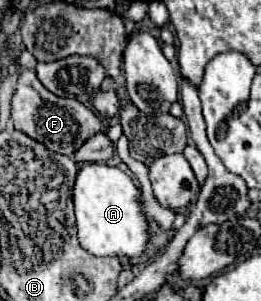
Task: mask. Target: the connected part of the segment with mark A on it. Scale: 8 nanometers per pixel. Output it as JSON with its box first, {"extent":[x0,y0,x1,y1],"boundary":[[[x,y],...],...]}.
{"extent":[73,163,147,257],"boundary":[[[85,163],[73,187],[77,235],[83,249],[97,257],[139,257],[147,243],[147,219],[141,215],[135,181],[117,167],[105,163]]]}

